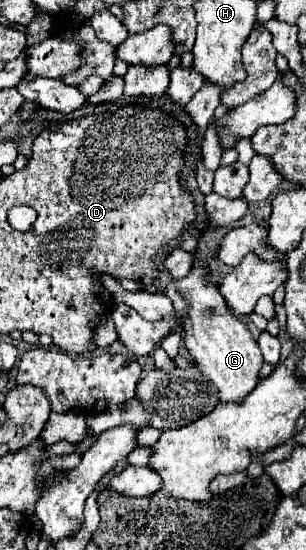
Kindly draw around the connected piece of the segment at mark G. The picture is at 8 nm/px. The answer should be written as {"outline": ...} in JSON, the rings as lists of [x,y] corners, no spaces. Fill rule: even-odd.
{"outline":[[[193,265],[191,273],[185,279],[171,281],[165,289],[165,295],[173,301],[175,313],[185,315],[185,345],[189,355],[199,365],[205,381],[217,389],[217,397],[221,403],[239,403],[243,401],[261,381],[259,371],[263,367],[263,355],[257,341],[251,337],[247,325],[237,319],[225,305],[217,285],[205,281],[207,267]],[[213,309],[213,313],[209,313]]]}

